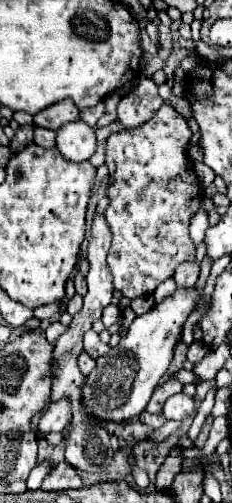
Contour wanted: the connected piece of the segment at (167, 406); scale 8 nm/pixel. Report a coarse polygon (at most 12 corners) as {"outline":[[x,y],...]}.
{"outline":[[172,395],[164,403],[166,419],[194,415],[194,397]]}

